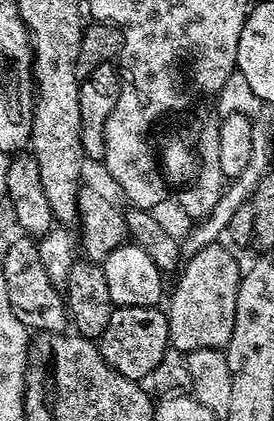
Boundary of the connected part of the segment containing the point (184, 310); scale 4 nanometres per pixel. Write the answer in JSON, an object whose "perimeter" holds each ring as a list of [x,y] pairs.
{"perimeter":[[[218,242],[211,243],[188,258],[178,272],[180,275],[175,283],[175,292],[172,295],[170,292],[169,302],[165,307],[170,346],[181,352],[209,347],[226,348],[233,333],[241,266],[225,248],[219,246]]]}

